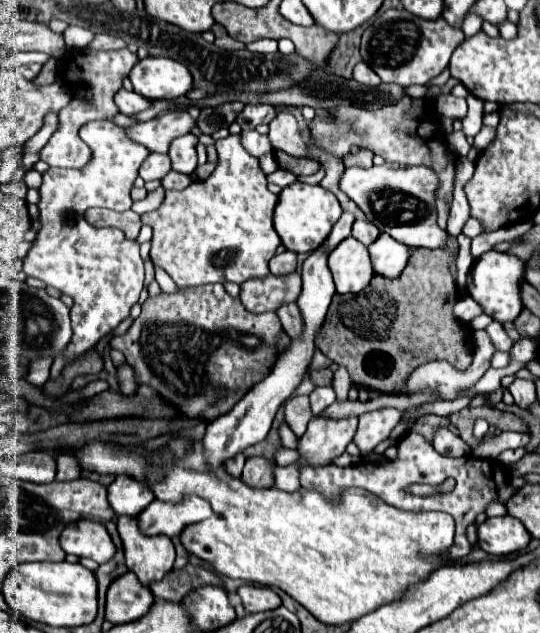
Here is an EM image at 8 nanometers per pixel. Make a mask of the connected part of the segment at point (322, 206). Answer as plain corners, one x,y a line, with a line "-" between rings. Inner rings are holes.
294,183
282,189
282,193
278,195
278,205
274,211
274,229
280,235
282,245
286,249
294,253
310,253
316,247
320,247
320,243
326,241
340,215
342,215
342,207
330,191
326,191
320,185

